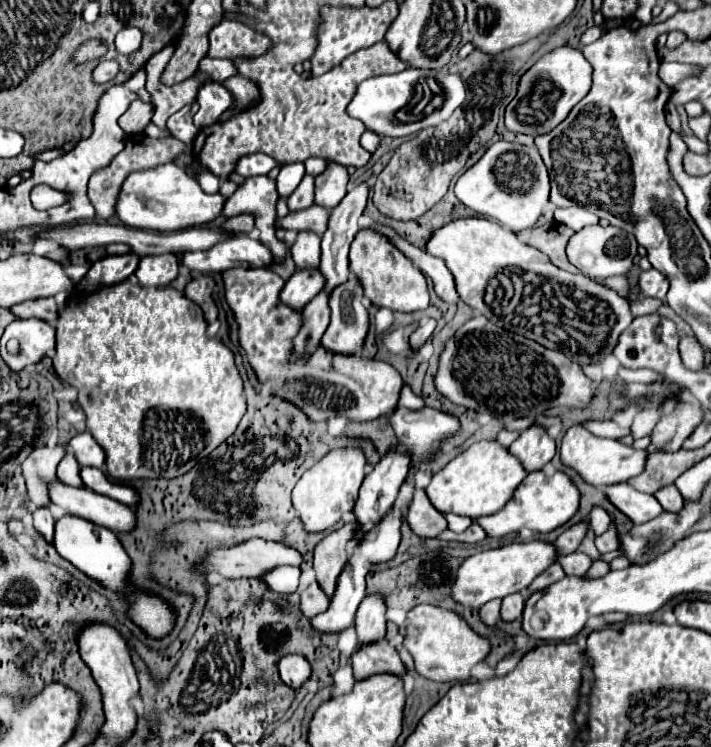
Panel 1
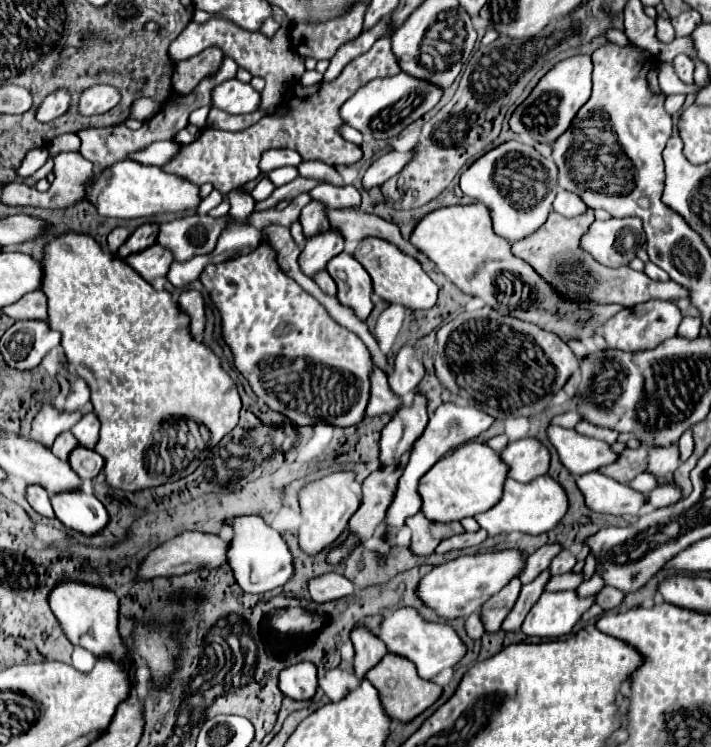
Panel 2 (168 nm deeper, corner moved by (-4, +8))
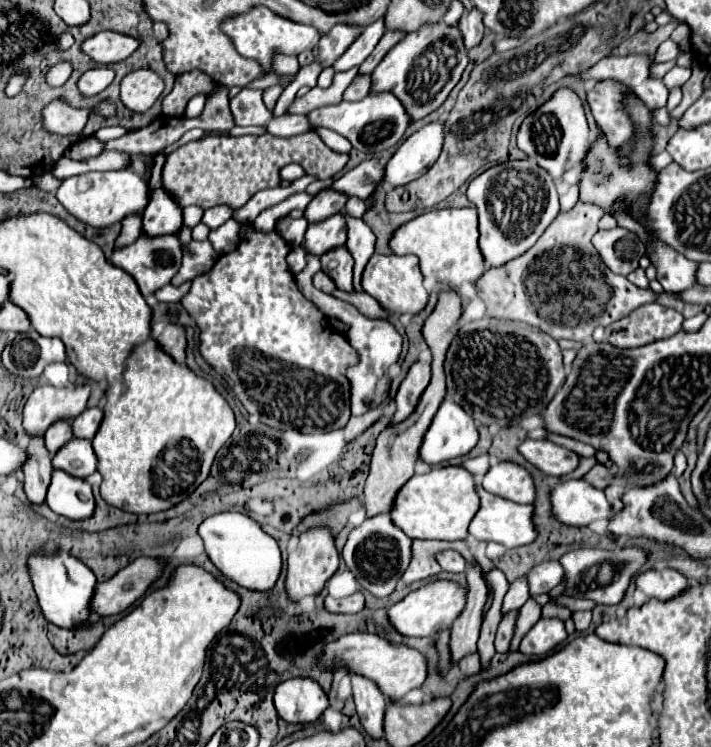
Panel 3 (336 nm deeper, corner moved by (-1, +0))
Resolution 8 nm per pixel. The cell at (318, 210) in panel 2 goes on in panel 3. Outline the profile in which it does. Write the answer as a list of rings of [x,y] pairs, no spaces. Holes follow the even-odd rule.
[[[321,191],[319,195],[313,197],[313,201],[305,209],[305,219],[309,223],[319,223],[335,213],[341,213],[345,209],[347,195],[337,193],[337,191]]]

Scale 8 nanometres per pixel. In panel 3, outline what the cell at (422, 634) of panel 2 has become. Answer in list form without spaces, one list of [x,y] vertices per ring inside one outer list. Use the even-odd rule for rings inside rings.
[[[351,633],[333,643],[327,643],[321,663],[329,669],[335,669],[337,665],[345,665],[349,671],[373,679],[383,691],[383,695],[389,699],[405,697],[411,689],[421,687],[427,679],[427,657],[421,651],[403,643],[387,641],[377,633]]]

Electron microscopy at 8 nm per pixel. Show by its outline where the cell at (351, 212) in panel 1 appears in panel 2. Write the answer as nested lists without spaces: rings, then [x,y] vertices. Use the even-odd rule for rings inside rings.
[[[392,149],[390,153],[378,157],[364,175],[364,187],[370,189],[374,185],[382,185],[384,181],[388,181],[396,173],[400,173],[412,161],[412,157],[414,157],[414,149],[410,149],[406,153]]]

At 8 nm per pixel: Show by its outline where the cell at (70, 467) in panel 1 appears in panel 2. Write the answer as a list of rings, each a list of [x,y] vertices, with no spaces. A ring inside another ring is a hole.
[[[66,431],[66,433],[62,433],[62,435],[56,437],[56,441],[54,441],[54,445],[52,445],[52,451],[54,451],[54,455],[58,455],[58,459],[68,459],[70,451],[72,451],[76,445],[78,445],[78,441],[74,439],[74,435],[72,435],[70,431]]]

